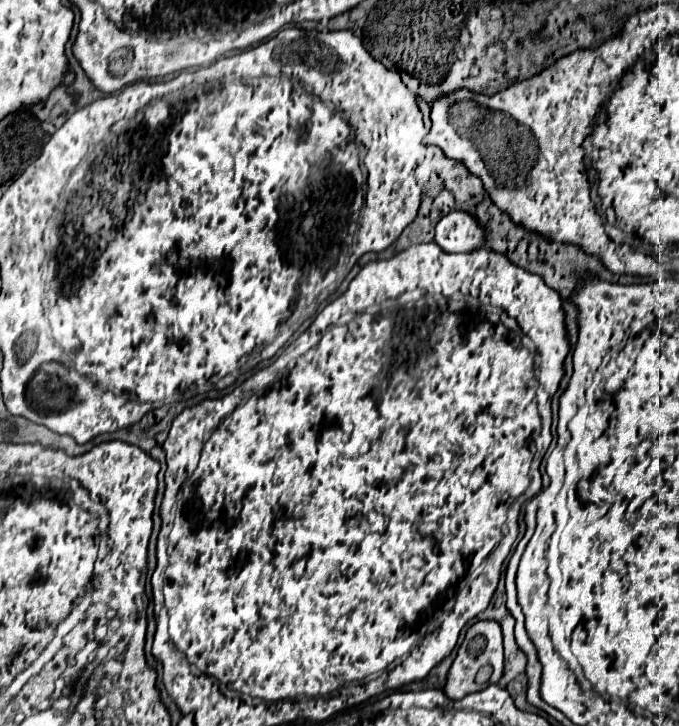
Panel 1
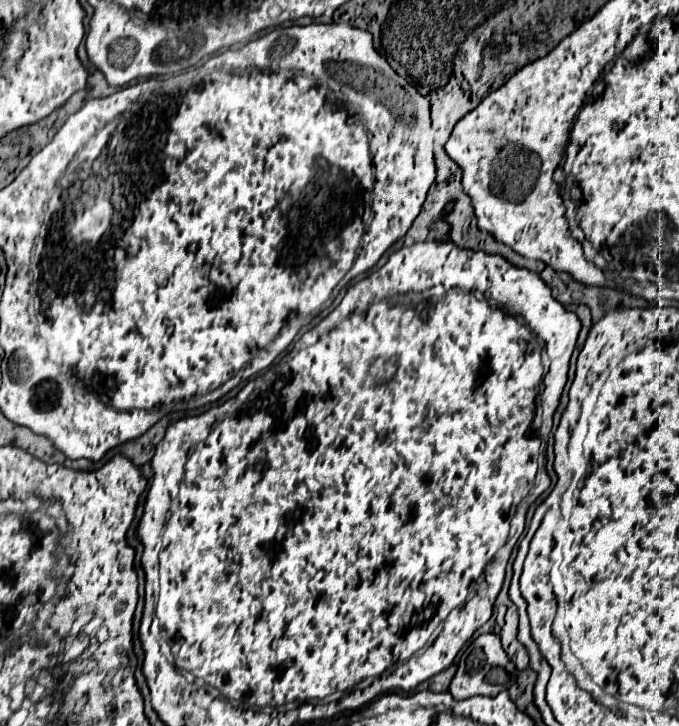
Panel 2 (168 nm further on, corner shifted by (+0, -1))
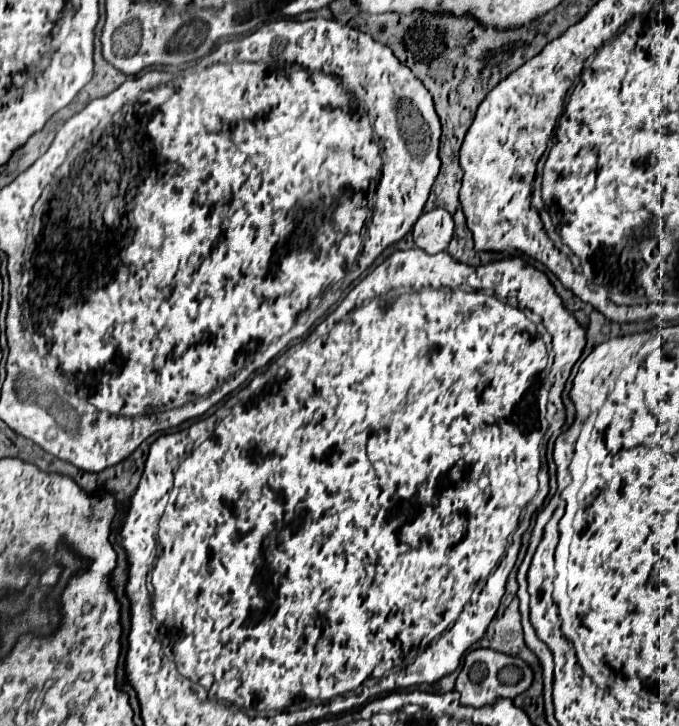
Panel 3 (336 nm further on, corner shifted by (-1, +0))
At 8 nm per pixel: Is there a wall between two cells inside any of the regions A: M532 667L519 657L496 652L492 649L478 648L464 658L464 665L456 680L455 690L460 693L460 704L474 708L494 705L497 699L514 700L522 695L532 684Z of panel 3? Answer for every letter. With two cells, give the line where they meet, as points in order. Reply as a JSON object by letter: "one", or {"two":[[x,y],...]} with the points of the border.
{"A":"one"}

